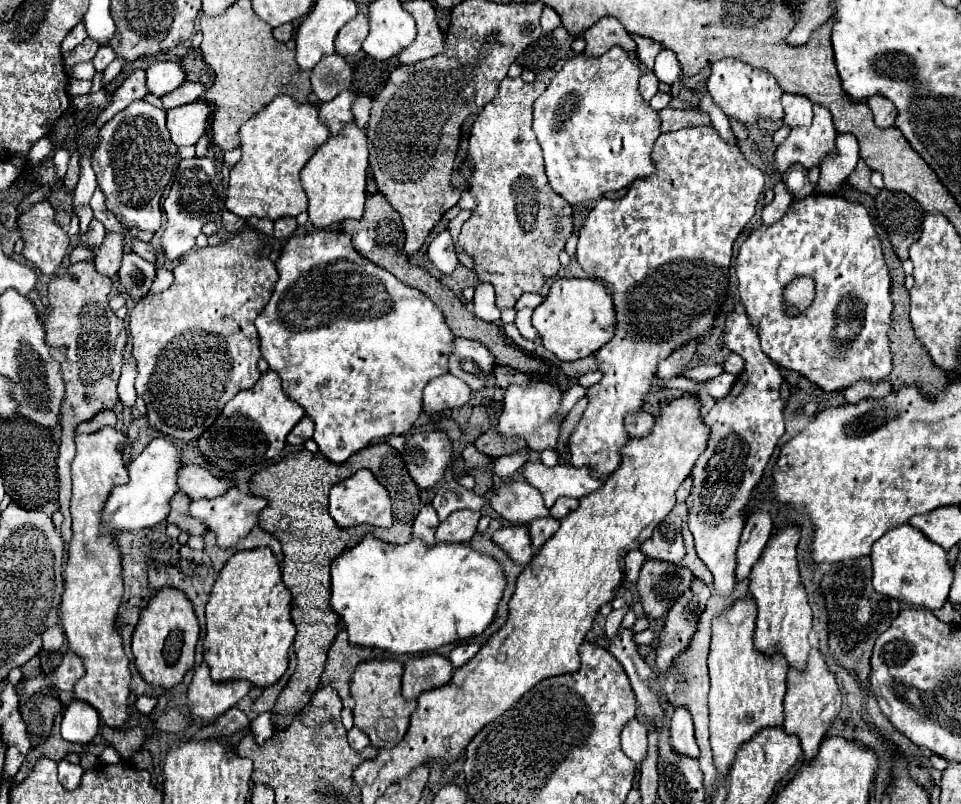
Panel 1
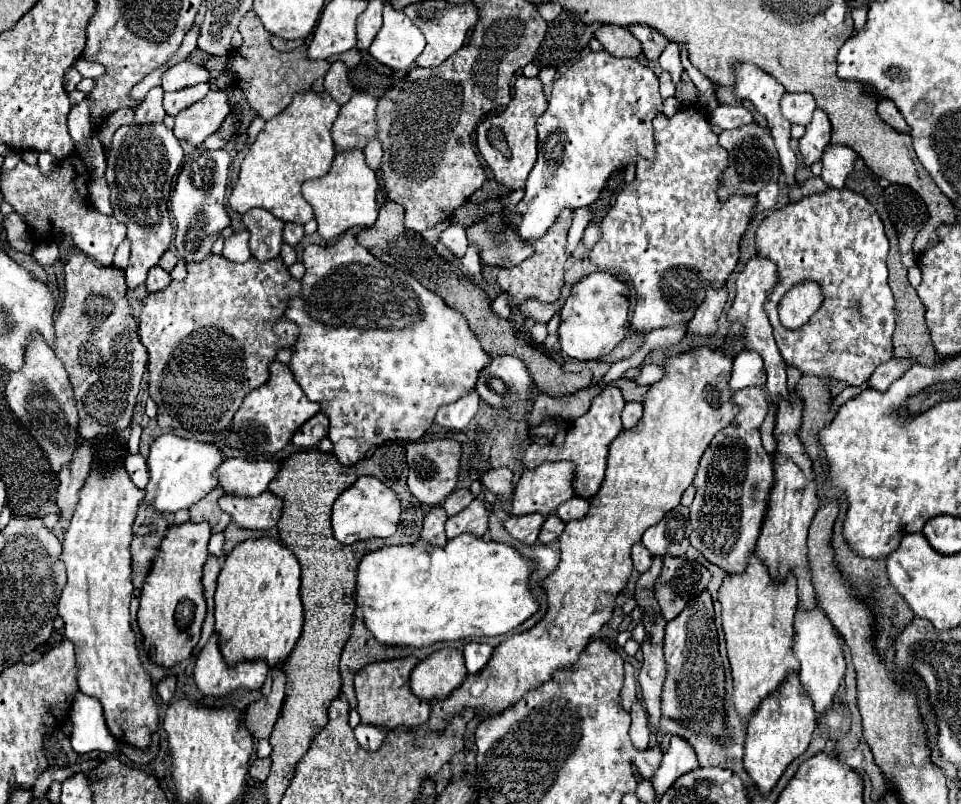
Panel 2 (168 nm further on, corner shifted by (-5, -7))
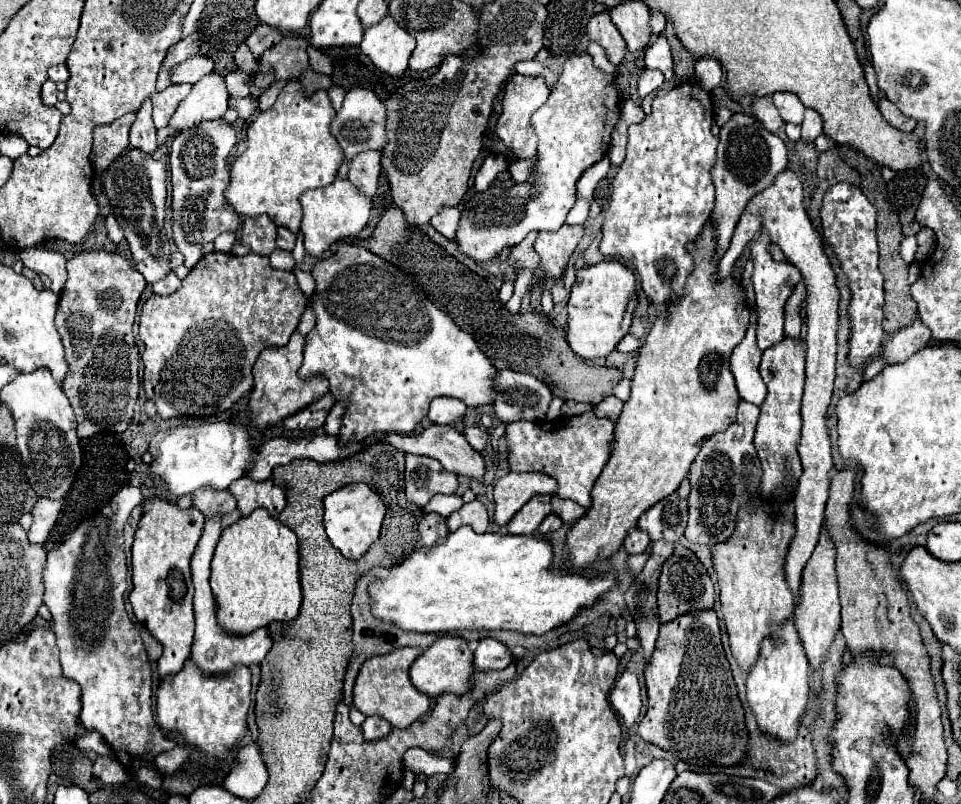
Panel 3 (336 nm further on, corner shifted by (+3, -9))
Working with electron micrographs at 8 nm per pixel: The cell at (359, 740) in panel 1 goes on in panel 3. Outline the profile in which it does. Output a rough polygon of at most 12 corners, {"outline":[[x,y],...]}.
{"outline":[[377,717],[361,725],[363,739],[375,741],[389,735],[391,723]]}

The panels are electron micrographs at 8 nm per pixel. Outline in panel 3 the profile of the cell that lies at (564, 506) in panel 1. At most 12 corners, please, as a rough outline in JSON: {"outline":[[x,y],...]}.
{"outline":[[551,499],[553,513],[563,523],[583,517],[585,509],[575,501]]}

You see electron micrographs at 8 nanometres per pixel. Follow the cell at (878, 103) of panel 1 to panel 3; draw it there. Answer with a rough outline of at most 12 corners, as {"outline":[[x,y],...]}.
{"outline":[[879,99],[883,119],[899,131],[913,131],[915,121],[905,117],[889,99]]}

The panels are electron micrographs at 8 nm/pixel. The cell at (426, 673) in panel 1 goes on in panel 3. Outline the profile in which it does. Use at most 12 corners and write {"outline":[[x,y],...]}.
{"outline":[[439,637],[411,665],[417,691],[437,697],[469,689],[473,653]]}

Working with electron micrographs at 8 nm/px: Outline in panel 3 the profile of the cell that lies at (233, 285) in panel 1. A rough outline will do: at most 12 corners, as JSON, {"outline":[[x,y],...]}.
{"outline":[[205,255],[139,315],[161,419],[253,387],[307,309],[291,271]]}

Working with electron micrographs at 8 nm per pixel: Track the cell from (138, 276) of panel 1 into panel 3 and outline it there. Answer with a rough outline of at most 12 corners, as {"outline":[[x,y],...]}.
{"outline":[[173,273],[153,283],[155,295],[169,295],[181,287]]}

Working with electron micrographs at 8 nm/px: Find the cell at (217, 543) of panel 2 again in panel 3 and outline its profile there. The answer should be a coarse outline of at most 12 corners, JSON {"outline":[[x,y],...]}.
{"outline":[[207,521],[191,559],[195,637],[191,661],[205,673],[259,665],[271,635],[225,637],[215,623],[209,587],[221,537]]}

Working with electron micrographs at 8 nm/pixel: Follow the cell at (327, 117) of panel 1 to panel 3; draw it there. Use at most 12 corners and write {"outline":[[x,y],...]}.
{"outline":[[369,89],[347,91],[331,121],[345,159],[385,145],[385,107]]}

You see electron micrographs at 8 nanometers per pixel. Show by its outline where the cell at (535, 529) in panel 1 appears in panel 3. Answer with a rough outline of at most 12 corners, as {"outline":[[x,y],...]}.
{"outline":[[547,515],[539,525],[541,535],[557,531],[563,521],[557,515]]}

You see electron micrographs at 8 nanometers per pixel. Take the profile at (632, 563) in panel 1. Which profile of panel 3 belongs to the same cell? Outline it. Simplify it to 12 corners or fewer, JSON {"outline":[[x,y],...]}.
{"outline":[[631,529],[625,537],[629,555],[645,553],[649,547],[647,533]]}

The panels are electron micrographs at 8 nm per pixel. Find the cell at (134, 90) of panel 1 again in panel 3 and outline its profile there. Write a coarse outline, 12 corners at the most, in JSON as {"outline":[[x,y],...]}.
{"outline":[[145,99],[129,131],[129,147],[153,153],[153,105]]}

